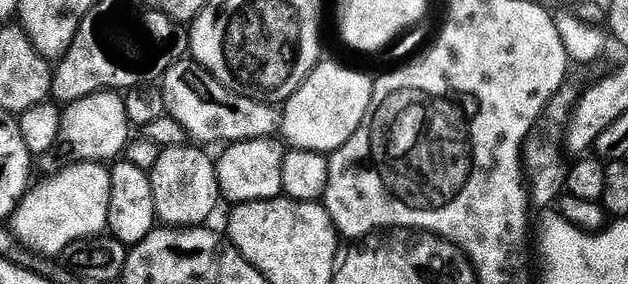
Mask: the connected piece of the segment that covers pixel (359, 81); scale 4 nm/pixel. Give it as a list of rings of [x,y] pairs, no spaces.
[[[323,60],[284,103],[280,113],[280,133],[286,136],[285,144],[327,155],[344,147],[344,143],[356,135],[370,111],[374,83],[373,76],[369,77],[358,69]]]

